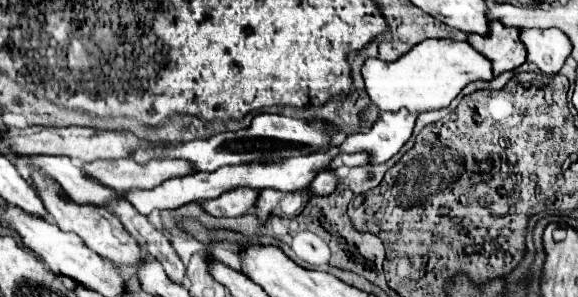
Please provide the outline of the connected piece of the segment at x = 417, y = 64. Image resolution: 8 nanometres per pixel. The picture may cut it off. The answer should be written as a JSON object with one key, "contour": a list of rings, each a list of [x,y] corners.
{"contour":[[[449,38],[423,40],[393,62],[369,58],[361,68],[361,74],[367,86],[367,96],[379,110],[379,116],[383,112],[399,112],[401,108],[409,110],[411,114],[441,110],[453,102],[465,84],[493,78],[491,64],[485,56],[481,56],[471,44]]]}

